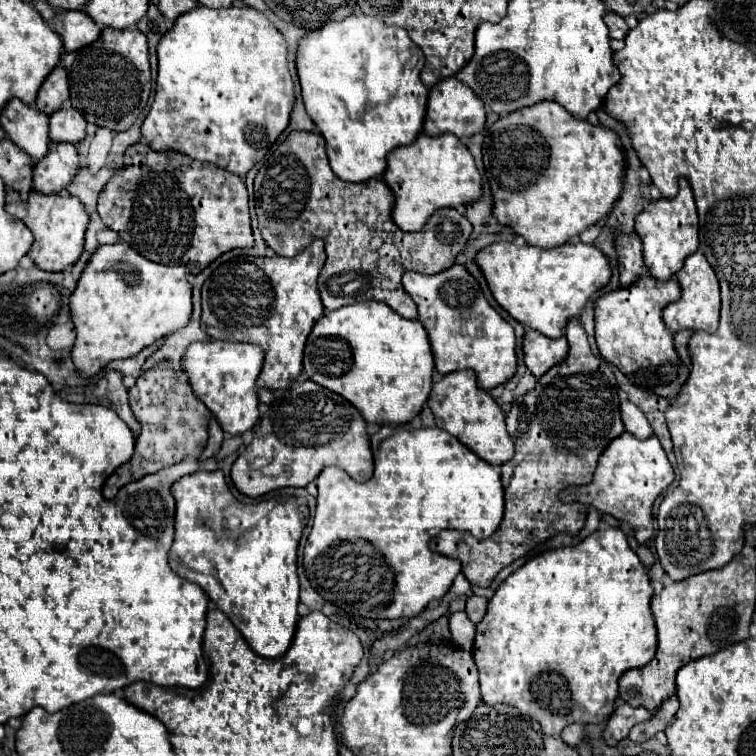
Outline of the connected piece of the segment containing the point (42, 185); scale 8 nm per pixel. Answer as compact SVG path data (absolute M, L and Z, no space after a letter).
M50 143L50 151L40 161L34 161L34 189L38 193L60 193L66 183L78 173L78 151L72 143Z

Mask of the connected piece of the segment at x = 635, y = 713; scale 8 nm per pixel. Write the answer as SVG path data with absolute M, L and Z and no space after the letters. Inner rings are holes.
M622 703L622 705L612 713L612 717L608 719L602 737L604 737L604 741L606 741L610 747L616 747L622 739L628 737L630 729L632 729L634 725L644 723L644 721L650 719L650 717L652 717L652 713L650 713L648 709L642 709L642 707L640 707L640 709L632 709L630 705Z

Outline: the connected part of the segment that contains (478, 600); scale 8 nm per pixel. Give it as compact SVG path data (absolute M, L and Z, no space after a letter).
M476 595L468 597L466 613L468 613L472 623L480 623L482 621L482 617L486 615L486 605L488 605L488 599L484 599L484 597L476 597Z

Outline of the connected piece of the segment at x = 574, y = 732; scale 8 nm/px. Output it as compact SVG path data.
M574 723L574 725L570 725L570 727L564 727L564 731L562 731L560 739L562 739L566 745L576 747L576 745L584 739L584 725Z

